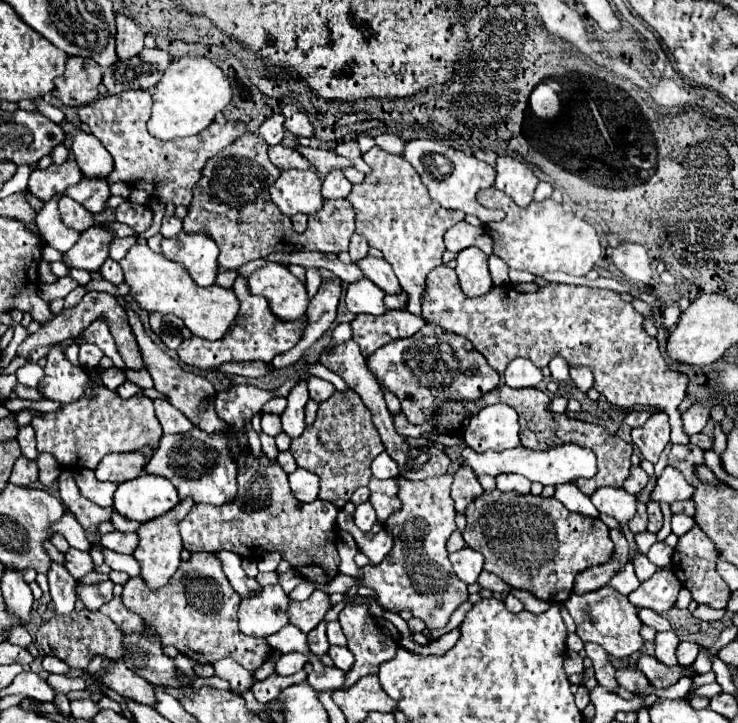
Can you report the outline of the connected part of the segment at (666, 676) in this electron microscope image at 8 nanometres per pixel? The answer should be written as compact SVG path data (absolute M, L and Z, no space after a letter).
M641 653L641 657L637 659L637 669L645 673L645 677L649 679L649 683L653 687L669 687L669 685L677 683L677 679L683 675L693 677L693 673L683 673L679 665L665 667L663 663L659 663L655 657L651 657L647 653Z

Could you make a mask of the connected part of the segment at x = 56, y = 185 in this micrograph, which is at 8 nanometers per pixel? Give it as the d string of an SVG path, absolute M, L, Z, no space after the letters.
M73 159L63 165L51 165L47 169L35 169L29 177L29 191L43 201L49 201L55 193L65 193L73 183L79 183L83 173Z

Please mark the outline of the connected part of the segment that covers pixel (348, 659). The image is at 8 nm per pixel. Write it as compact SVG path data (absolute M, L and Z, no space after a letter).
M329 647L329 657L333 659L335 667L339 667L341 671L349 671L355 663L355 655L351 655L347 647Z

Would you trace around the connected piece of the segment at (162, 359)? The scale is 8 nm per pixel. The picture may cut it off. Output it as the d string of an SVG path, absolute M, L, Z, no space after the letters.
M127 309L127 315L129 315L131 329L133 329L133 333L135 333L135 339L137 339L137 343L139 343L141 355L143 355L143 359L145 359L147 371L149 371L149 373L151 373L151 377L153 377L155 389L157 389L159 393L163 393L163 395L167 397L167 401L169 401L175 409L179 409L181 413L185 413L185 415L191 419L191 423L193 423L193 425L197 425L197 427L201 427L203 431L207 431L207 433L227 431L227 427L221 423L221 419L217 417L217 413L213 411L213 407L199 409L199 403L201 403L203 399L207 399L207 397L213 397L213 395L215 395L213 385L211 385L207 379L199 377L199 375L193 375L193 373L189 373L189 371L183 371L183 369L181 369L181 365L179 365L175 359L171 359L167 353L163 353L163 349L159 349L159 347L151 341L151 337L149 337L149 335L145 333L145 329L143 329L143 325L141 325L139 317L137 317L131 309Z

